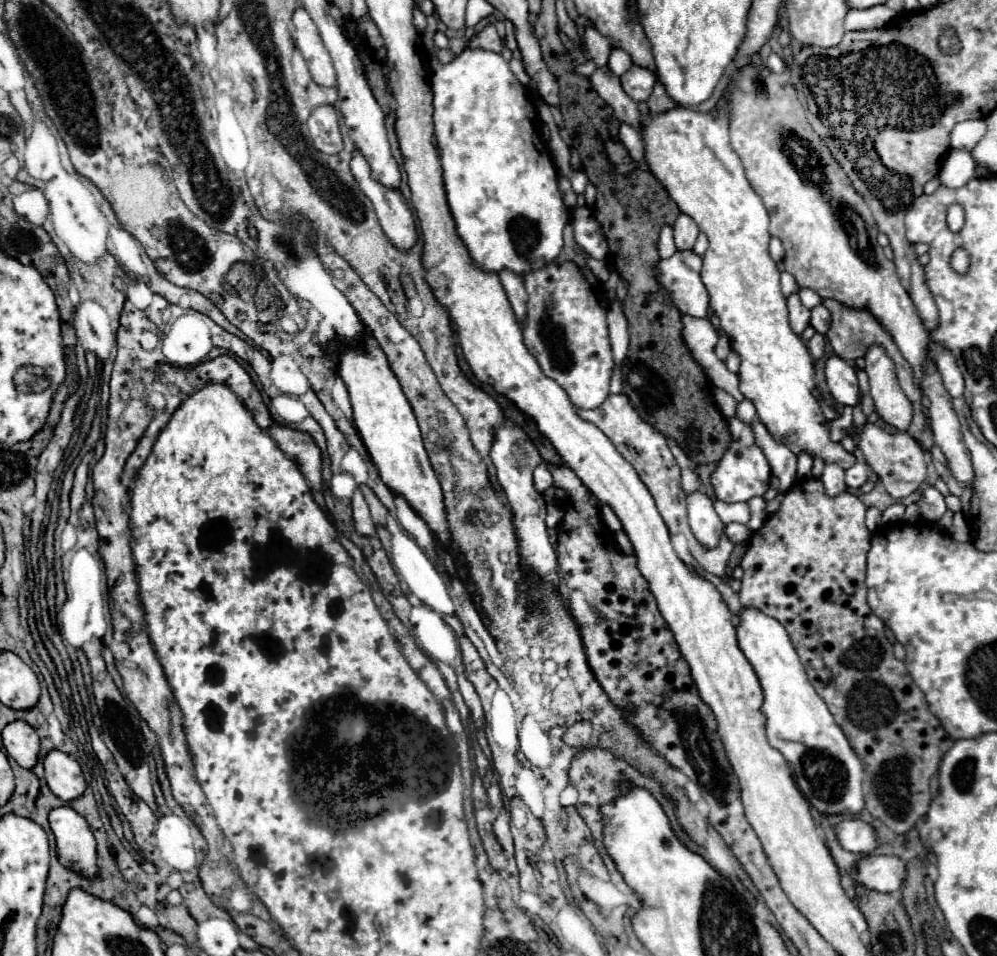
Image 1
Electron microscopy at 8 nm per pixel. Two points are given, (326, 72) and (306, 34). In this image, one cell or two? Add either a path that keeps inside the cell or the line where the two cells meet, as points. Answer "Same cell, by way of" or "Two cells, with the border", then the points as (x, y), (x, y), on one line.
Same cell, by way of (318, 53)

